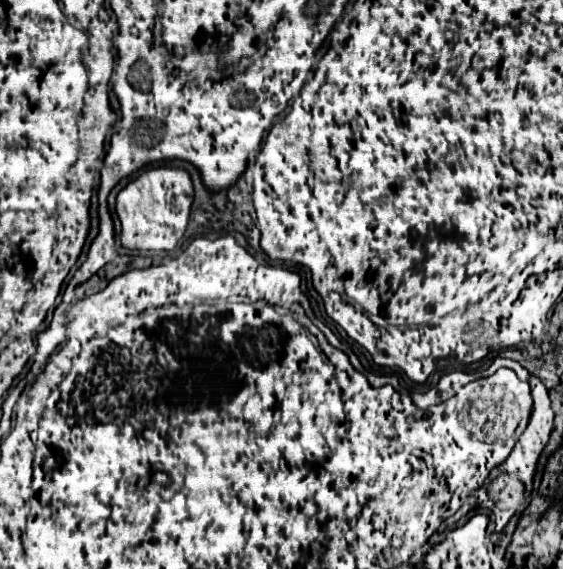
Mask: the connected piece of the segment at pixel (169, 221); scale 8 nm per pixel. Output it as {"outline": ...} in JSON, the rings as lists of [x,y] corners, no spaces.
{"outline":[[[150,169],[130,181],[116,197],[116,215],[120,219],[120,243],[124,249],[172,251],[186,231],[194,189],[184,169]]]}

